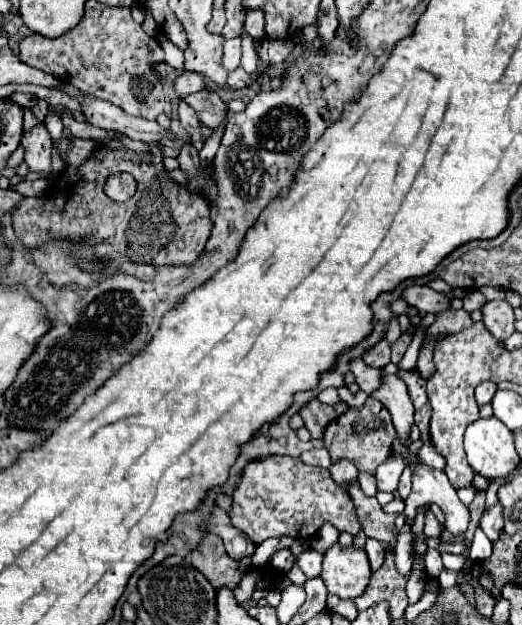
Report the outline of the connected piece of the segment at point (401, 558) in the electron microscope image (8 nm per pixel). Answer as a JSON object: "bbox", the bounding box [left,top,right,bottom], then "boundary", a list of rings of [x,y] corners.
{"bbox":[394,518,414,576],"boundary":[[[408,518],[404,528],[398,534],[396,548],[394,548],[394,552],[396,552],[396,566],[400,568],[400,572],[404,576],[410,576],[410,568],[412,568],[412,560],[414,560],[412,558],[412,530],[410,530],[410,524],[412,524],[412,520]]]}

